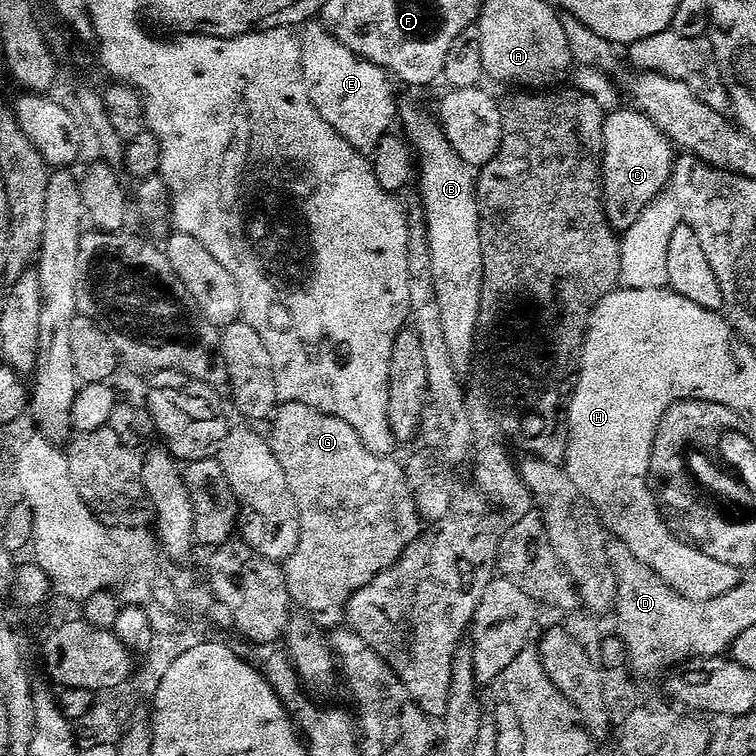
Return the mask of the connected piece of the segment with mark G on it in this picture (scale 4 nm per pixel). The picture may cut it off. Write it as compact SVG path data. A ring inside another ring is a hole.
M281 403L278 411L275 413L275 420L276 425L272 428L270 443L274 454L278 458L278 462L282 462L282 466L286 470L286 478L290 482L290 488L300 511L300 541L298 542L298 550L294 550L292 557L283 565L284 577L292 595L292 603L297 609L303 610L308 614L332 612L335 608L343 609L347 605L349 598L354 594L358 594L358 590L370 586L387 568L399 562L405 550L419 538L422 531L422 521L418 514L418 506L416 505L416 493L411 480L408 479L405 465L401 461L399 464L396 458L392 456L379 456L371 452L362 442L358 430L354 430L354 426L342 422L342 418L334 418L314 406Z

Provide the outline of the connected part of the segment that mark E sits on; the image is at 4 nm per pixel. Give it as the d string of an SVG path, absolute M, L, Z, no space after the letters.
M316 22L303 29L302 47L306 82L318 114L322 114L350 146L365 154L375 153L380 140L389 135L392 120L394 124L398 116L397 105L392 105L396 96L392 89L393 77L377 64L363 60Z

